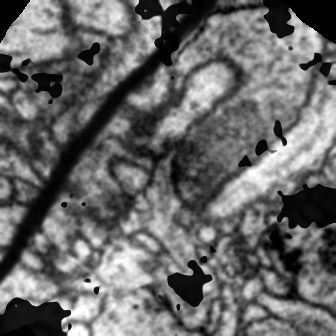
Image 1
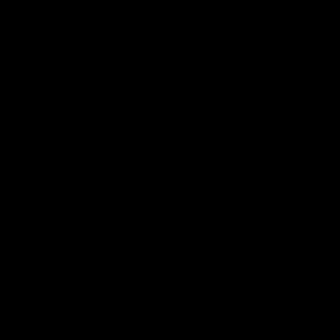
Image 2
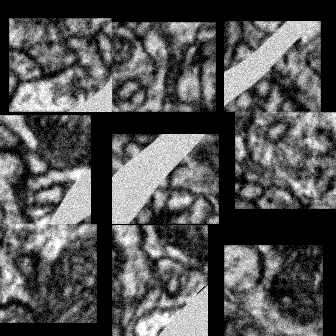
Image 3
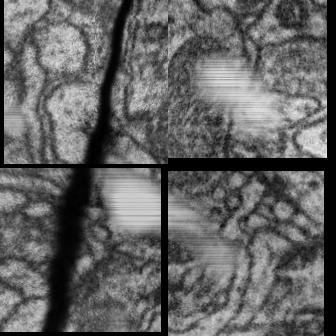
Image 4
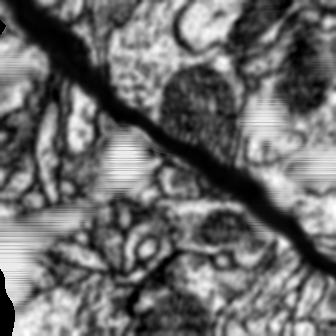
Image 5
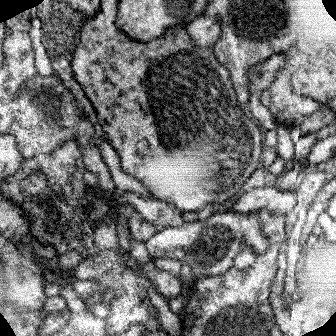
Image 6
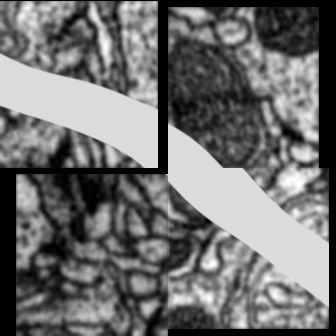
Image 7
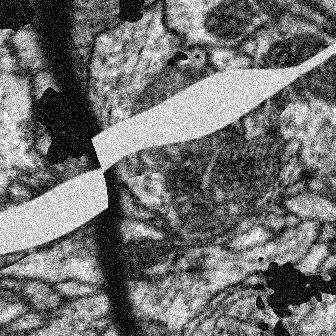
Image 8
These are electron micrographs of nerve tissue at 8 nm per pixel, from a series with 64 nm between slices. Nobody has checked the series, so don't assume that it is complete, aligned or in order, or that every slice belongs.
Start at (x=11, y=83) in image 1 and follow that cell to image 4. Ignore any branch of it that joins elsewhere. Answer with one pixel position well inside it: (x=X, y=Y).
(x=10, y=201)

